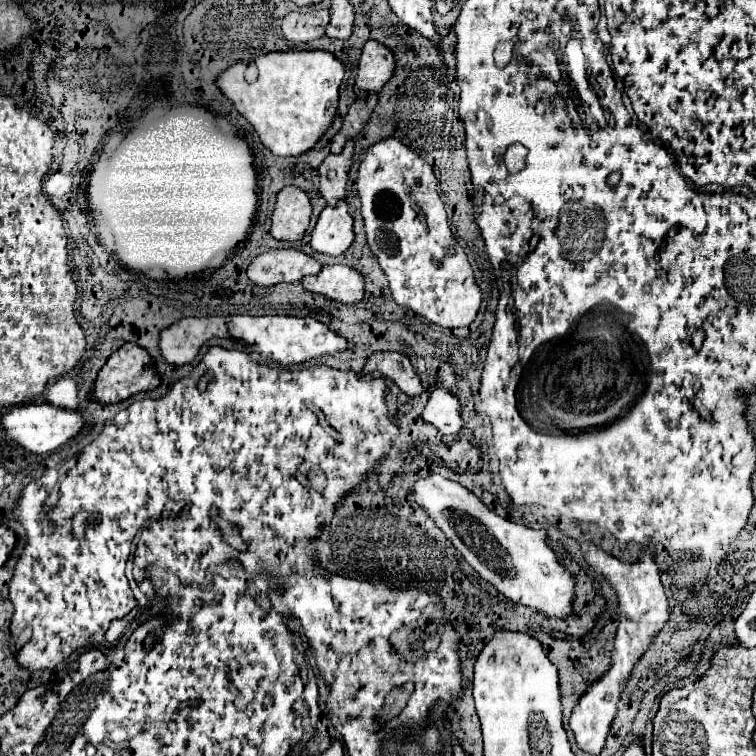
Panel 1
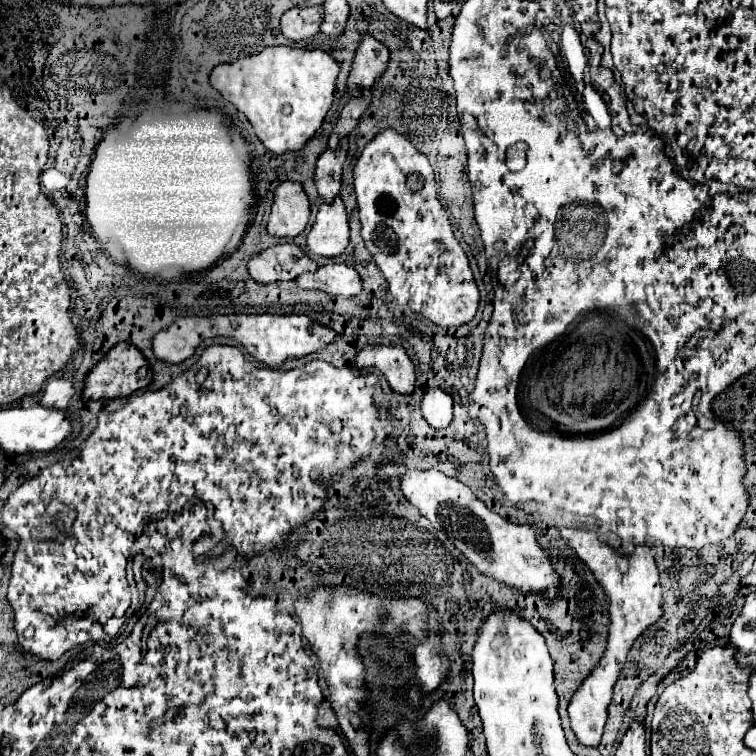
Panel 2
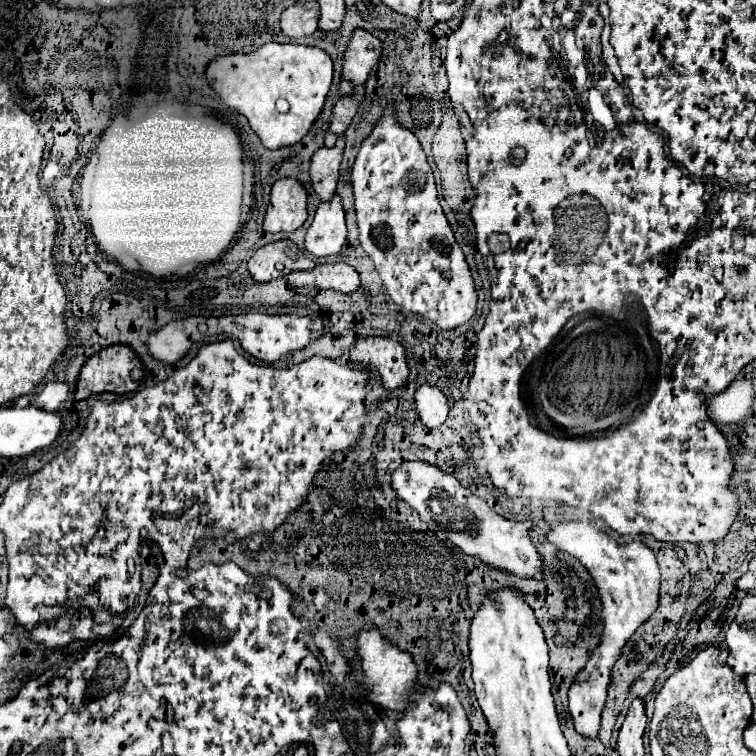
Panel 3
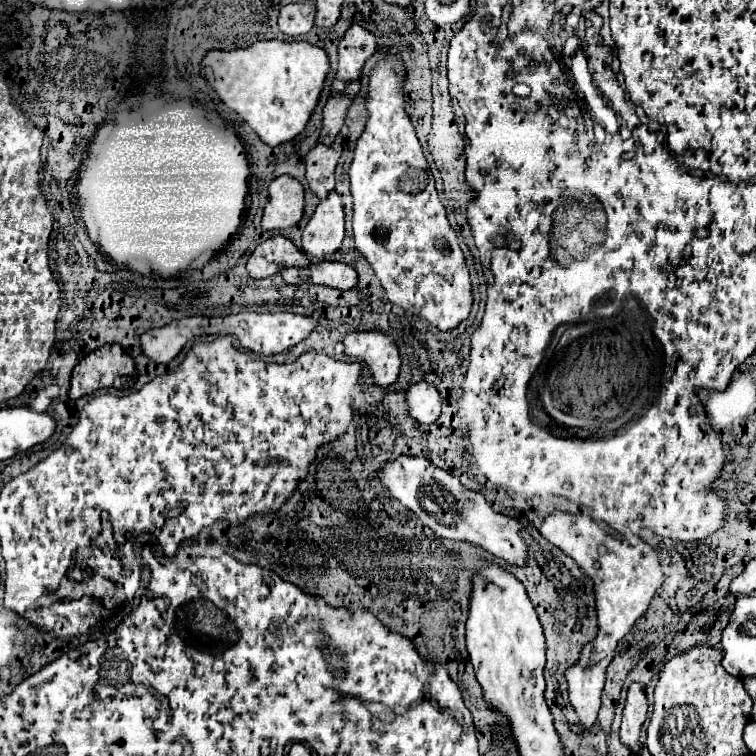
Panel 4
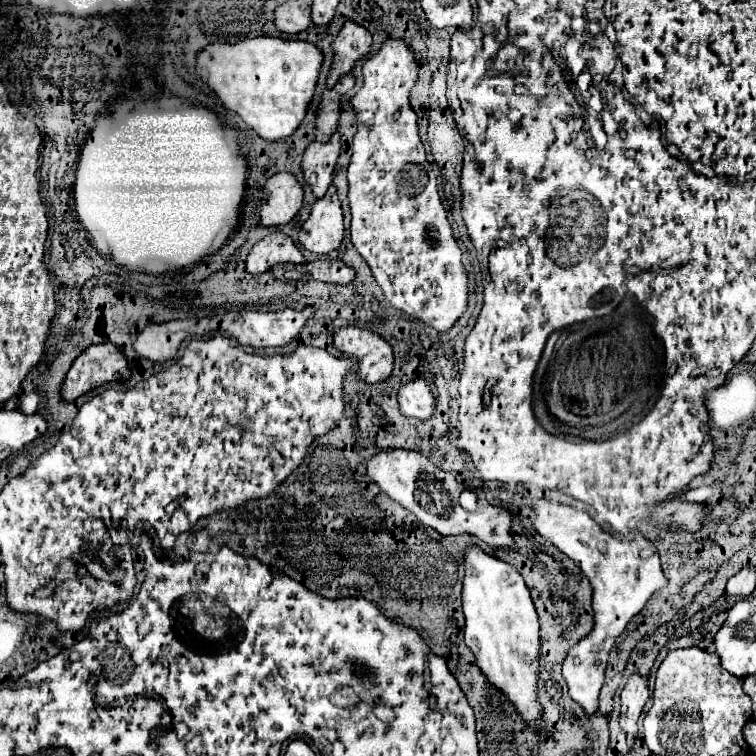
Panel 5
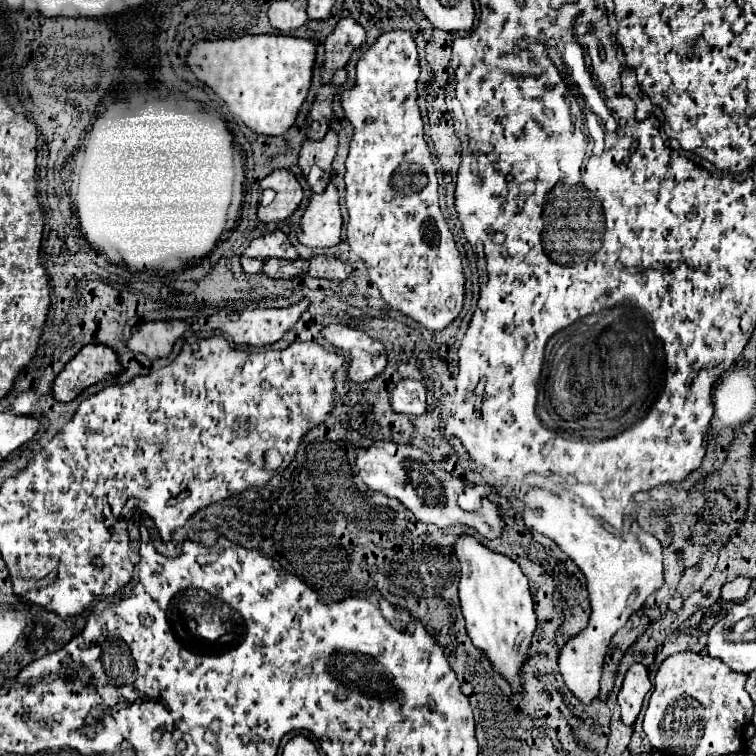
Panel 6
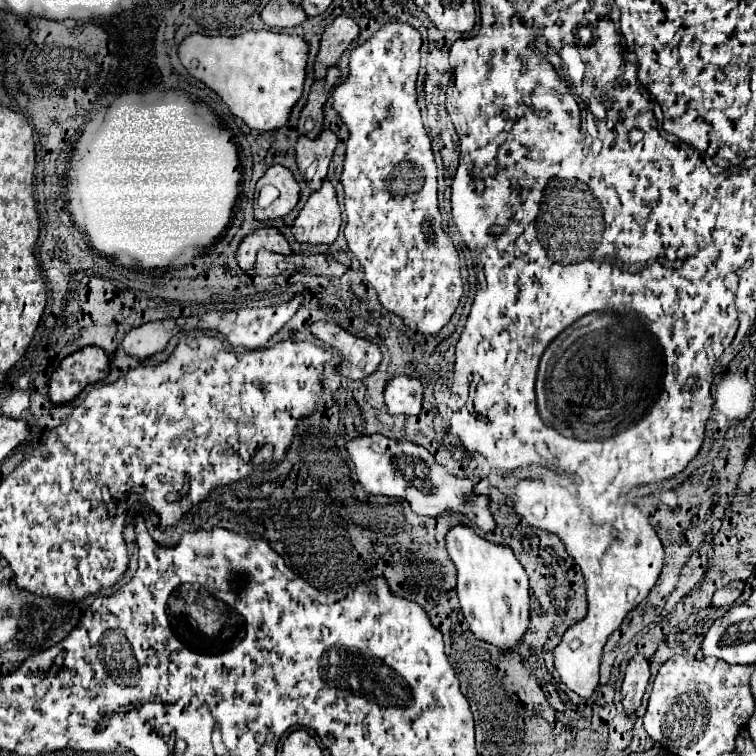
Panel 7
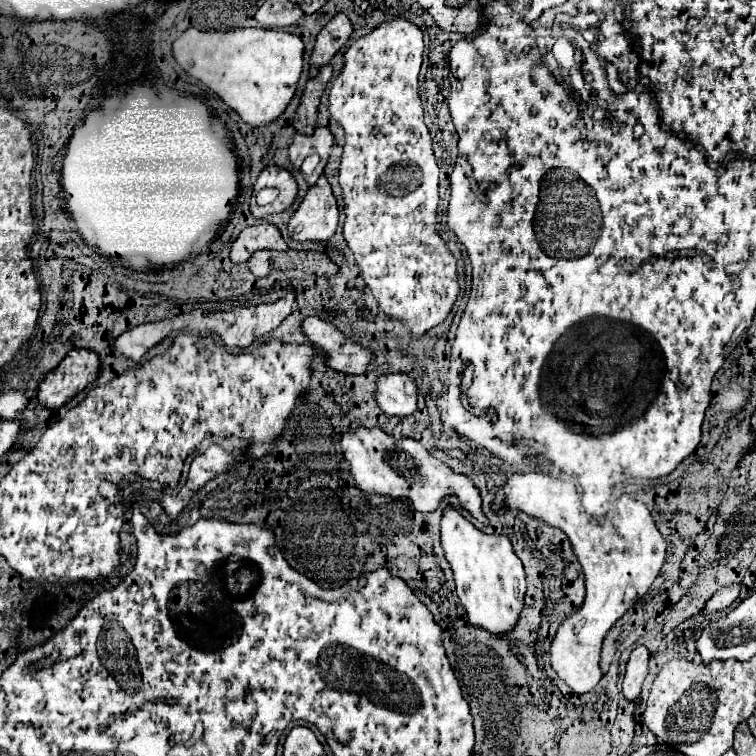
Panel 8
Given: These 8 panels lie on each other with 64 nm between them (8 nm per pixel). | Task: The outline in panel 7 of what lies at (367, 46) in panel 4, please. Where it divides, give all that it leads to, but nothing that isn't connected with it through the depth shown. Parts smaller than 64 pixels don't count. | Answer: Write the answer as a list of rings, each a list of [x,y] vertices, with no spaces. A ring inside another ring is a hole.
[[[338,16],[326,28],[326,32],[320,40],[320,52],[318,52],[318,58],[314,64],[314,72],[316,72],[318,80],[322,80],[326,76],[328,68],[338,64],[340,56],[358,38],[358,34],[360,34],[358,24],[348,16]]]

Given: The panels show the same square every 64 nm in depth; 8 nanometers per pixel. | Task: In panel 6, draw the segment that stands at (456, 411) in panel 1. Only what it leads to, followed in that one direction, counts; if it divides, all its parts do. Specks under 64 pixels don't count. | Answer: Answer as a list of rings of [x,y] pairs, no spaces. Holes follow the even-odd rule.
[[[400,380],[390,392],[390,402],[396,412],[422,416],[426,412],[426,386],[418,380]]]

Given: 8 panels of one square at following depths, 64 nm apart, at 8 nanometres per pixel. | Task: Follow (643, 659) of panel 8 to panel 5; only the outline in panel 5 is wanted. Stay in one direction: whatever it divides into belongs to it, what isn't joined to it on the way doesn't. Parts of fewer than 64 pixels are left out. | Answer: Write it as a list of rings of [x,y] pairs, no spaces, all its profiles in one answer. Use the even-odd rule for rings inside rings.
[[[632,674],[620,694],[622,710],[620,710],[620,728],[626,736],[636,738],[638,734],[638,718],[644,710],[644,704],[648,702],[648,680],[640,674]]]

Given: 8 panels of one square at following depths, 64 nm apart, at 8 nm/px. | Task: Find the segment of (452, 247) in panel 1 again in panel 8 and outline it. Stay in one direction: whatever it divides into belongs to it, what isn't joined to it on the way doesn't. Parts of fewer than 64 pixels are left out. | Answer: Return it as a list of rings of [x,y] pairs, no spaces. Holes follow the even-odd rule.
[[[392,20],[380,24],[376,30],[372,30],[368,36],[362,36],[360,40],[352,42],[352,46],[344,54],[344,68],[340,76],[332,82],[330,86],[330,114],[338,120],[338,124],[346,132],[346,144],[344,144],[344,154],[342,154],[342,164],[340,164],[340,186],[344,192],[344,238],[348,242],[348,248],[352,250],[366,286],[372,290],[374,298],[382,306],[382,310],[400,320],[402,324],[410,326],[414,336],[422,336],[440,322],[446,320],[450,314],[458,294],[460,294],[460,284],[458,284],[458,274],[456,274],[456,258],[452,256],[452,250],[446,246],[446,242],[440,238],[436,230],[436,216],[438,216],[438,164],[432,152],[432,140],[428,134],[428,128],[422,118],[422,106],[420,106],[420,96],[418,96],[418,72],[422,66],[422,50],[424,50],[424,40],[422,40],[422,30],[408,22],[408,20]]]

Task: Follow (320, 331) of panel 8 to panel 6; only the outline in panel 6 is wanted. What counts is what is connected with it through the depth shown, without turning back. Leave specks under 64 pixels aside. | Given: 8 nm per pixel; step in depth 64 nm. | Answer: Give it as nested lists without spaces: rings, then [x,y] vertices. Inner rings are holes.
[[[330,324],[322,330],[324,338],[350,356],[348,376],[354,382],[370,382],[380,376],[388,364],[386,348],[380,340],[368,336],[362,330],[342,324]]]

